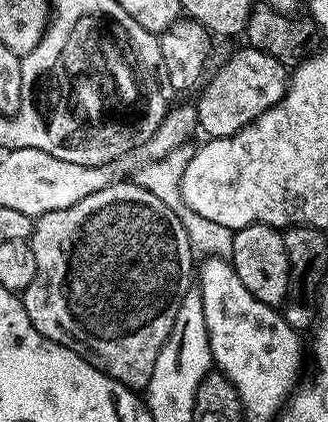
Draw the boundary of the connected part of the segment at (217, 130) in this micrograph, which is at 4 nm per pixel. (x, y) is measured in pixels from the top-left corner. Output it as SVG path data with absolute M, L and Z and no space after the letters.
M252 48L237 50L208 79L204 87L205 95L196 103L197 122L200 129L206 130L209 138L226 138L239 132L249 123L254 122L260 114L277 106L285 95L287 85L287 67L284 62L267 56Z

